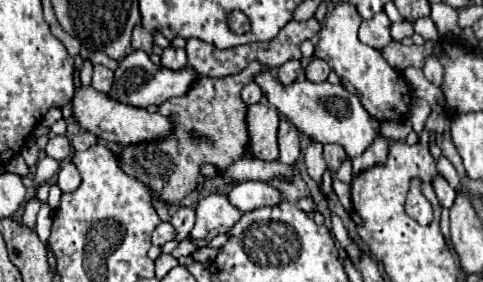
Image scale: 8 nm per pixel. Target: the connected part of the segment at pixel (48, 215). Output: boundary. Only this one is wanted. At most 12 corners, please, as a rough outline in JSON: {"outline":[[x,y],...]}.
{"outline":[[42,203],[36,233],[44,243],[50,237],[52,209]]}

